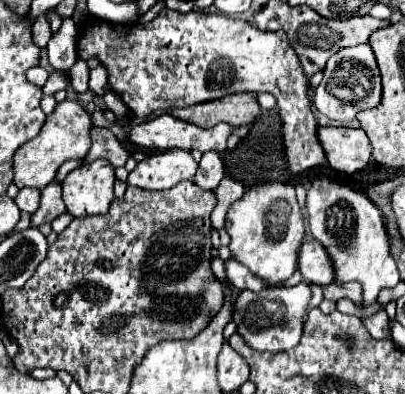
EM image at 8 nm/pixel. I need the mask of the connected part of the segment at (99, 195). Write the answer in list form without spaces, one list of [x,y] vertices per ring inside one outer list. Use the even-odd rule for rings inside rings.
[[[104,158],[72,170],[62,182],[66,212],[76,218],[106,214],[110,202],[114,200],[114,182],[114,166],[110,166]]]

